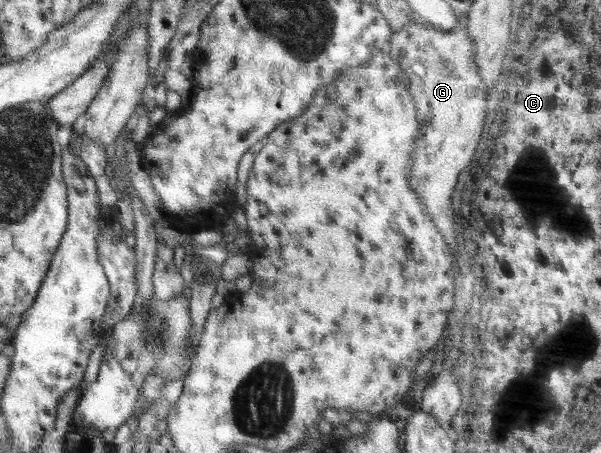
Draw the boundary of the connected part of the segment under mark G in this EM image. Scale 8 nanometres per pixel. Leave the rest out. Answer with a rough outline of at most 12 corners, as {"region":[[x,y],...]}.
{"region":[[411,21],[387,51],[418,112],[409,186],[447,242],[485,126],[464,21]]}

